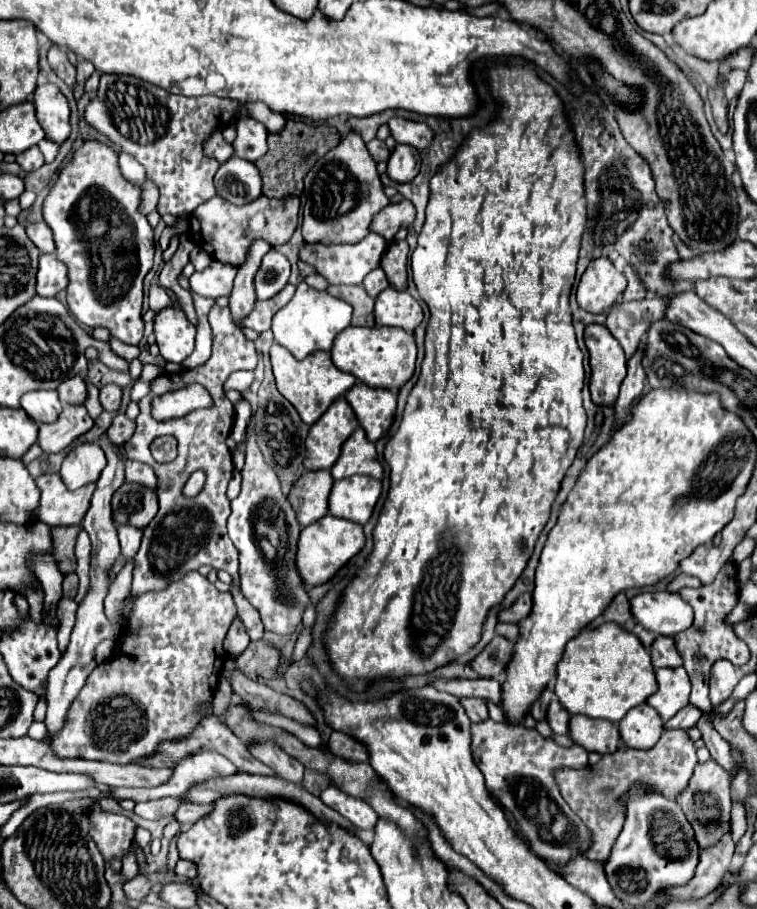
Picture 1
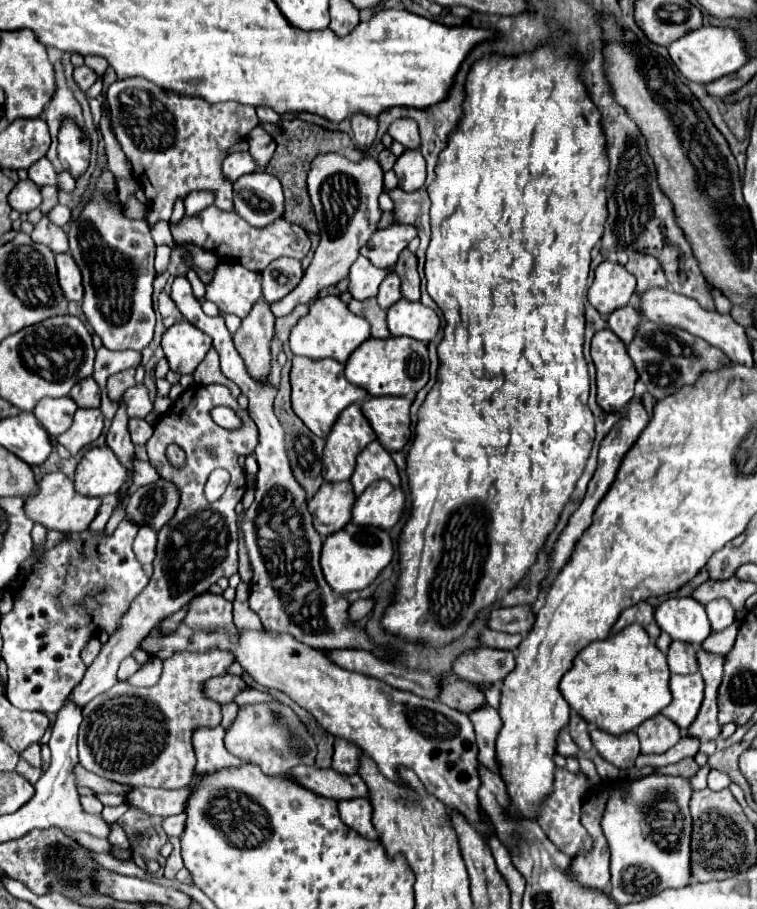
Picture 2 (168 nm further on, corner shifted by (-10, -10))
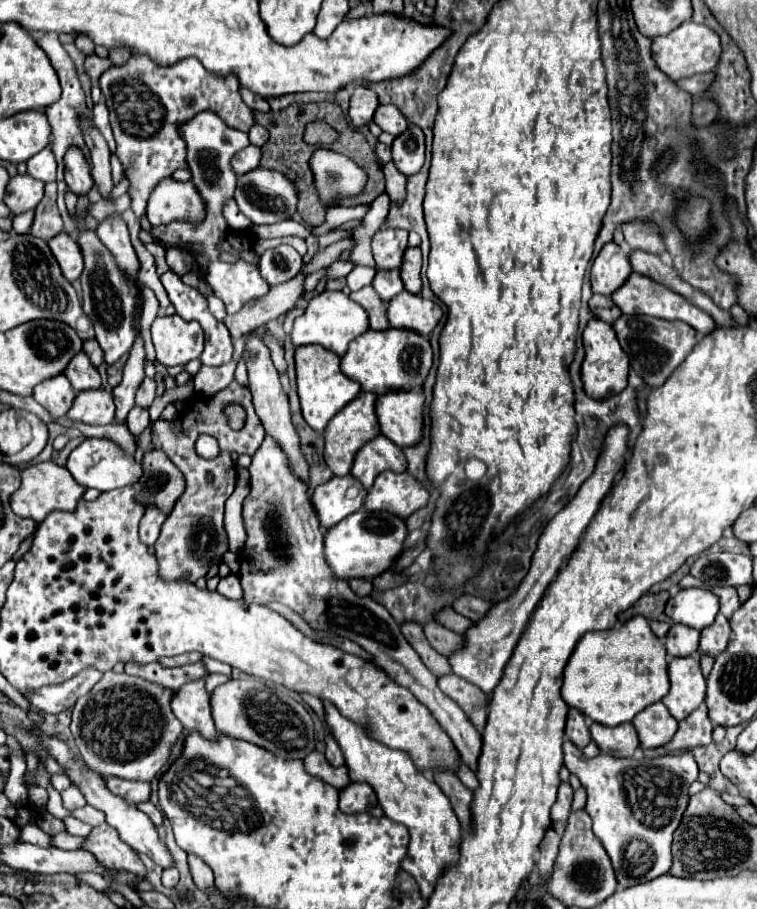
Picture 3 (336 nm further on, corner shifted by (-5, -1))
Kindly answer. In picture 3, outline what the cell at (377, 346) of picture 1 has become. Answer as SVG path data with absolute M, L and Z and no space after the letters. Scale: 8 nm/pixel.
M389 327L385 331L373 331L367 329L359 339L353 339L349 343L347 353L341 357L341 371L359 381L363 391L371 393L387 393L387 391L421 391L421 385L433 365L431 345L427 337L407 331L407 329L395 329Z

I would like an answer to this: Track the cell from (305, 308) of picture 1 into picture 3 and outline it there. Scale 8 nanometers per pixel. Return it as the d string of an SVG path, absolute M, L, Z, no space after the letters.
M325 289L323 293L317 293L309 301L305 313L295 319L295 325L293 325L293 331L291 331L291 341L293 341L295 347L315 343L315 345L323 345L323 347L335 351L337 355L345 355L347 345L357 335L365 333L367 329L369 329L369 319L367 319L367 313L361 305L351 301L343 291Z

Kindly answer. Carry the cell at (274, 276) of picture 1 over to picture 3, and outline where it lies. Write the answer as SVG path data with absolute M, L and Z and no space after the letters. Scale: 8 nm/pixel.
M289 245L267 249L259 259L261 277L269 285L279 285L279 283L293 279L301 271L301 267L303 267L301 255Z

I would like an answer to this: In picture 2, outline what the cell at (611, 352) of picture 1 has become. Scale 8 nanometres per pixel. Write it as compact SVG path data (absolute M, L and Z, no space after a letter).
M600 330L592 338L592 360L596 366L596 402L604 412L624 412L628 402L634 396L634 384L636 384L636 368L626 352L624 342L612 332L612 330Z

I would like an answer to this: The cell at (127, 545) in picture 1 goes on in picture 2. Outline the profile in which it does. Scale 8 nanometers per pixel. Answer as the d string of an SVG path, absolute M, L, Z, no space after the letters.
M140 526L134 540L134 552L142 564L150 564L156 556L156 530L150 526Z

